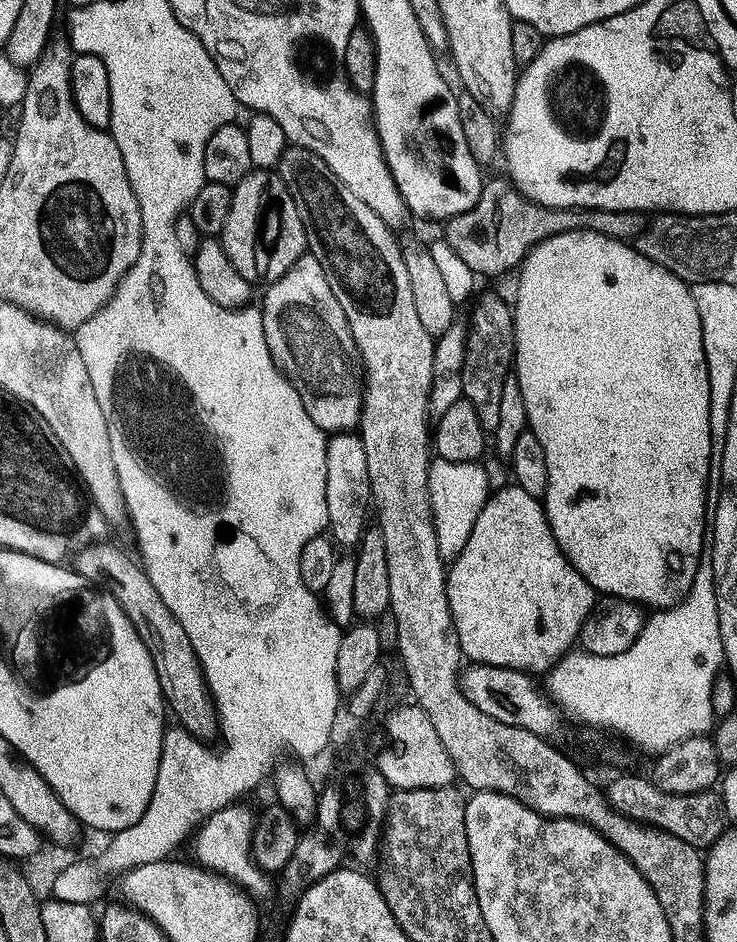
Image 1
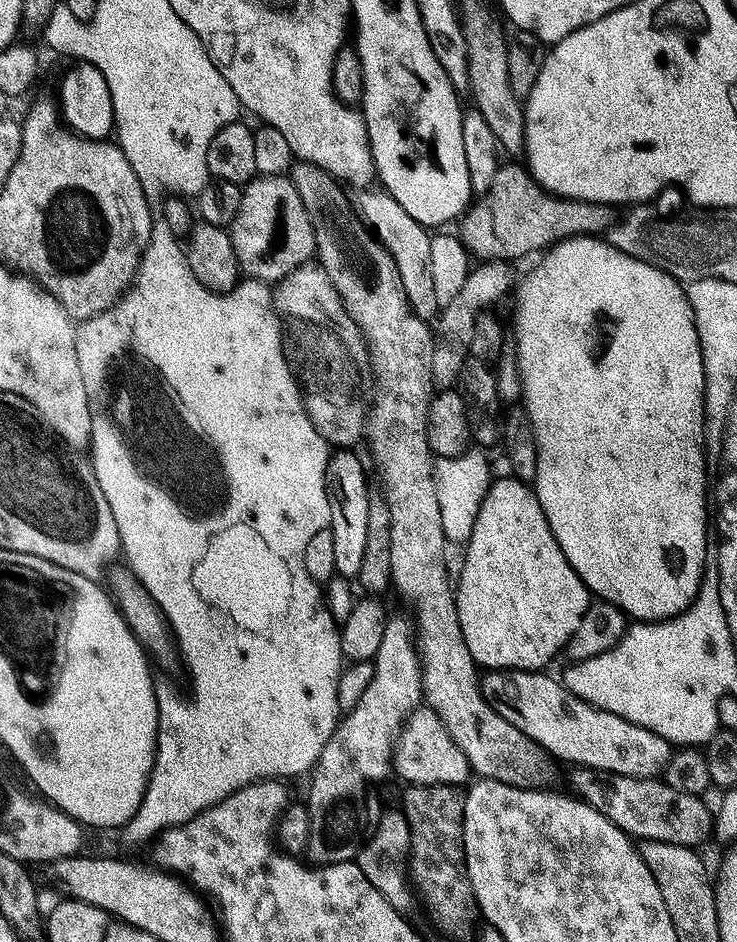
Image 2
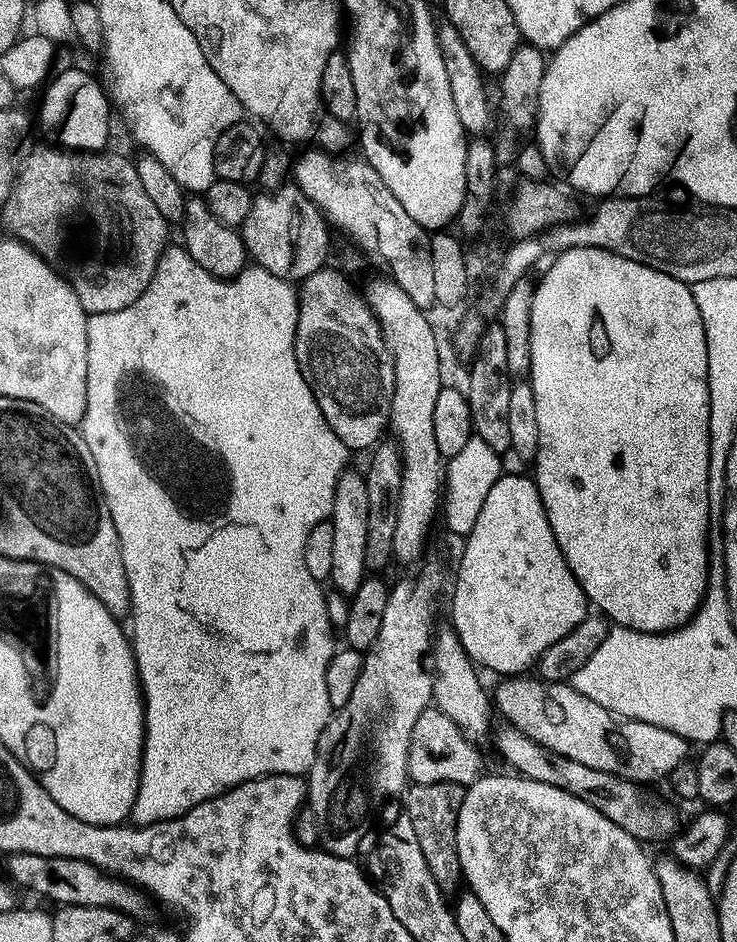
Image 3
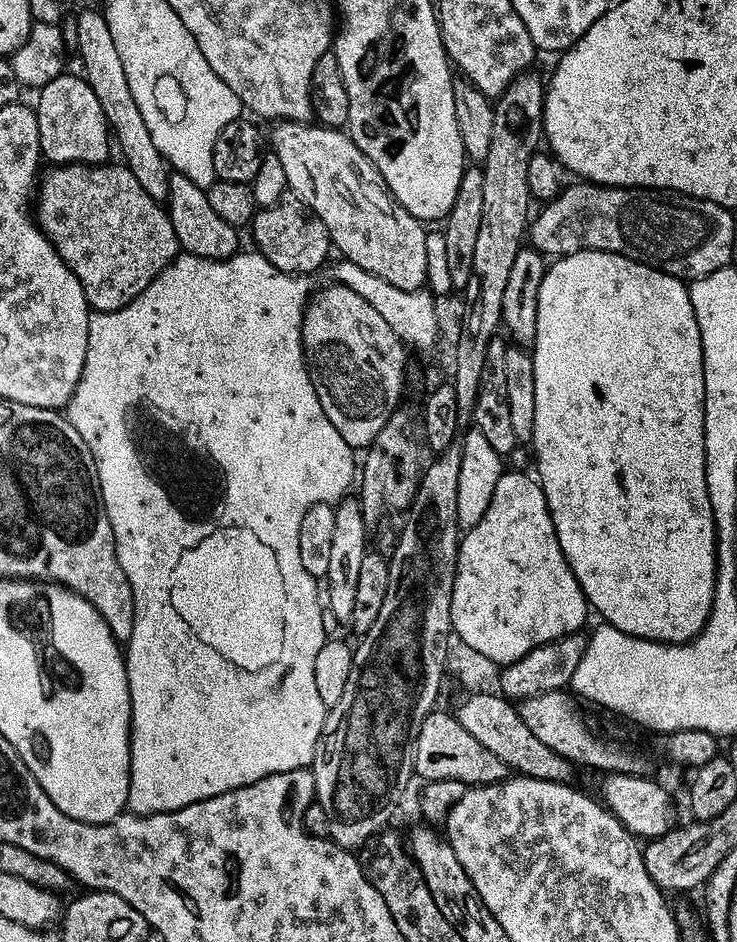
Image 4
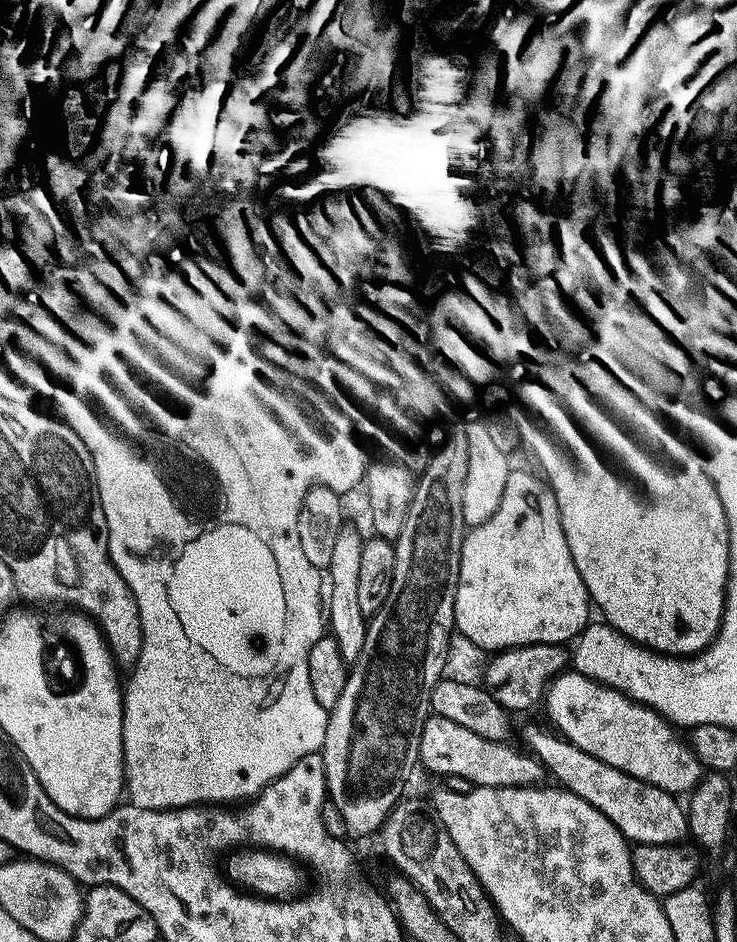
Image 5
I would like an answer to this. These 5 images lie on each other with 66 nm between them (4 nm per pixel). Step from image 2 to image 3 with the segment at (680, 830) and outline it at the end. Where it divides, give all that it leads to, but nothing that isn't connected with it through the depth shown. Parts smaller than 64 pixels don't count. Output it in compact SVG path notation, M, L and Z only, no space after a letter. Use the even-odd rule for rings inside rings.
M503 726L496 732L496 748L500 756L509 764L513 773L530 778L534 782L546 782L546 786L558 786L574 798L582 798L594 810L606 814L610 822L622 826L634 839L641 842L648 840L664 840L676 835L676 812L664 800L640 800L641 789L635 783L624 780L614 773L603 773L602 770L591 769L580 762L571 761L547 749L546 746L532 741L520 729Z

